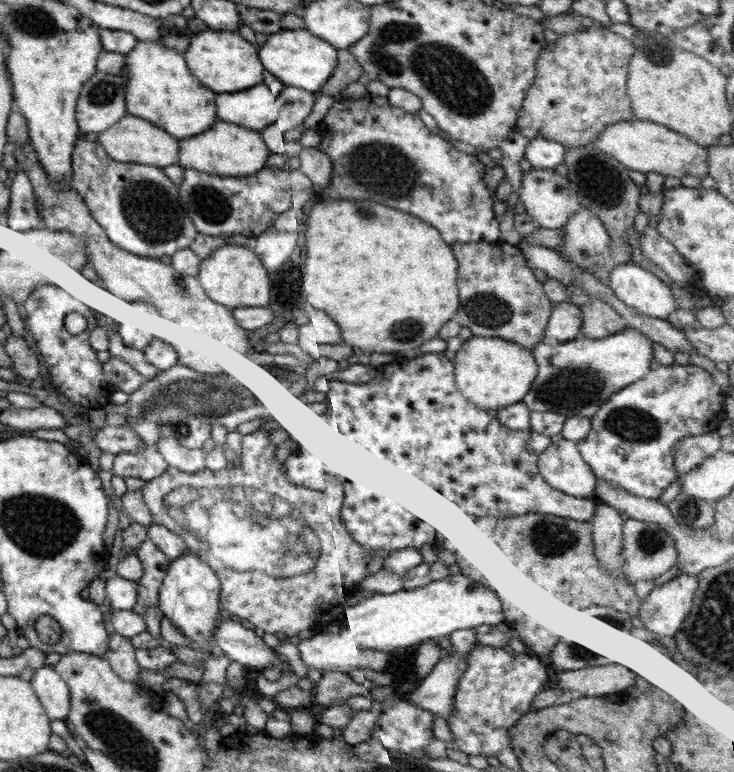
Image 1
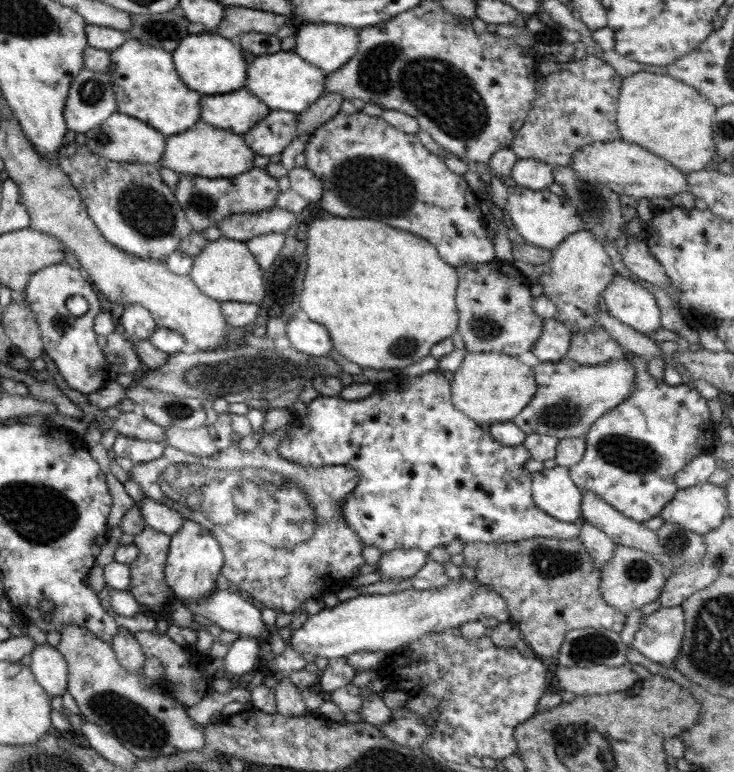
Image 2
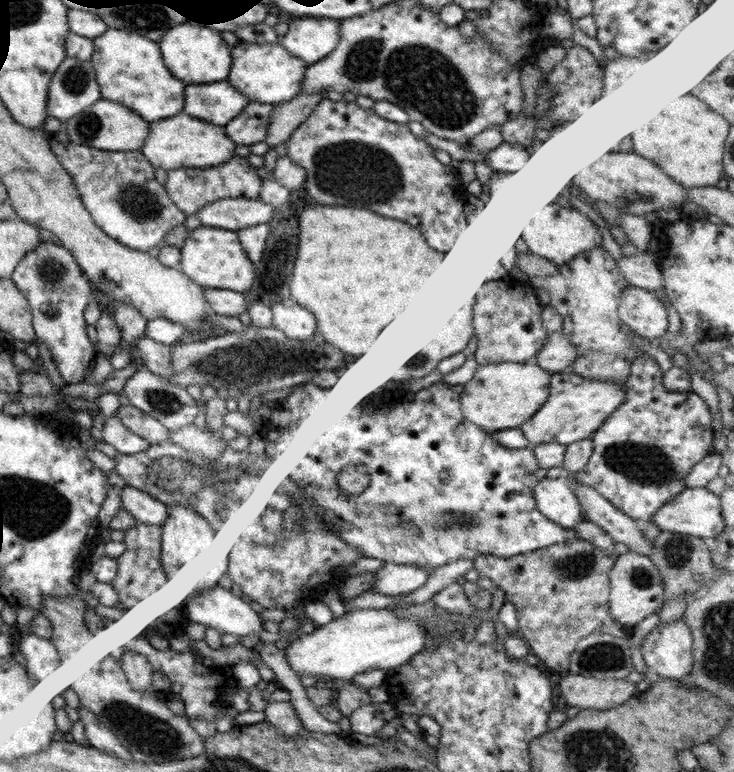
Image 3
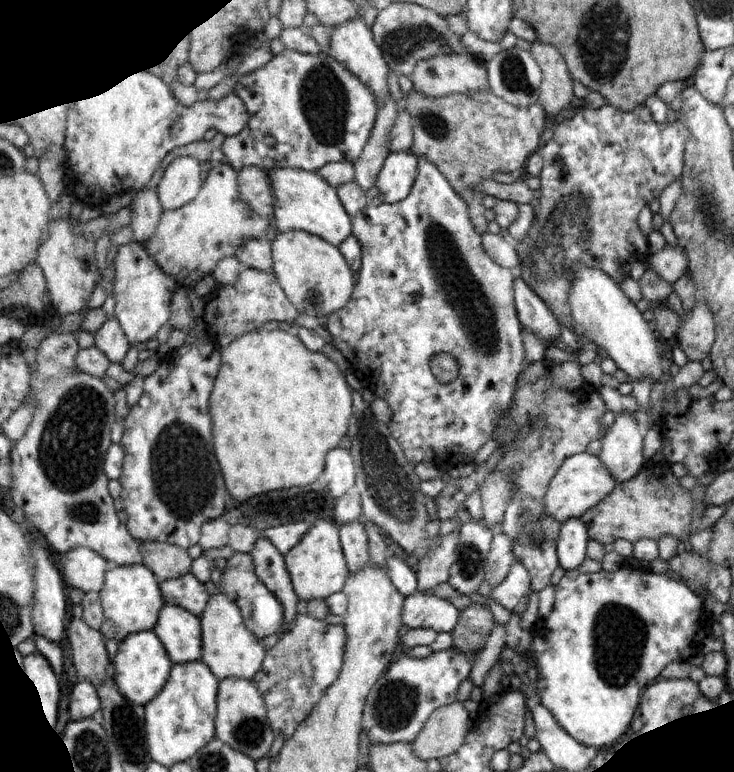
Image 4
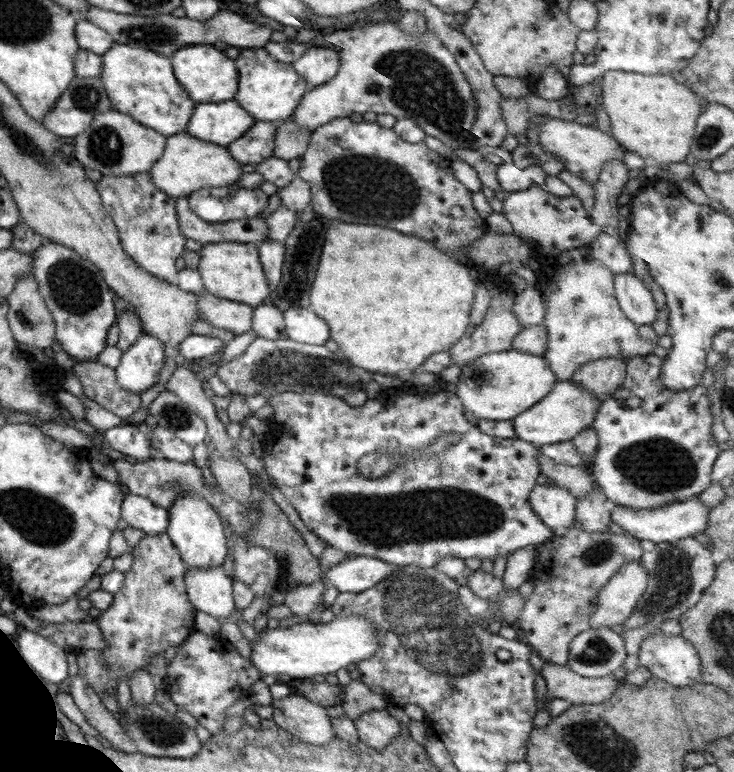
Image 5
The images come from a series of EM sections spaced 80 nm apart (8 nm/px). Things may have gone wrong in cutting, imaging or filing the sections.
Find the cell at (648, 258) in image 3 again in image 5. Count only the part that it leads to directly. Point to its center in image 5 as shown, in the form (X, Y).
(604, 248)

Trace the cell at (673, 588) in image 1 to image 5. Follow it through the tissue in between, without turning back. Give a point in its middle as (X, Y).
(668, 658)

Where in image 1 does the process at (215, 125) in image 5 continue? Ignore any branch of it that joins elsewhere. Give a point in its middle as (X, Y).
(256, 107)

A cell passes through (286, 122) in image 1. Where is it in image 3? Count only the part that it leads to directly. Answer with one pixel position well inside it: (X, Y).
(248, 127)

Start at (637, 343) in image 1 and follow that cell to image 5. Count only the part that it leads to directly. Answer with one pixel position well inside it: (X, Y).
(558, 418)

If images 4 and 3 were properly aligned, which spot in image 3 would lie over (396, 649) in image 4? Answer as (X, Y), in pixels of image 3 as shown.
(103, 295)

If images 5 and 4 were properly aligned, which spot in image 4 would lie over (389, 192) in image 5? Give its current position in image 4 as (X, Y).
(179, 455)

